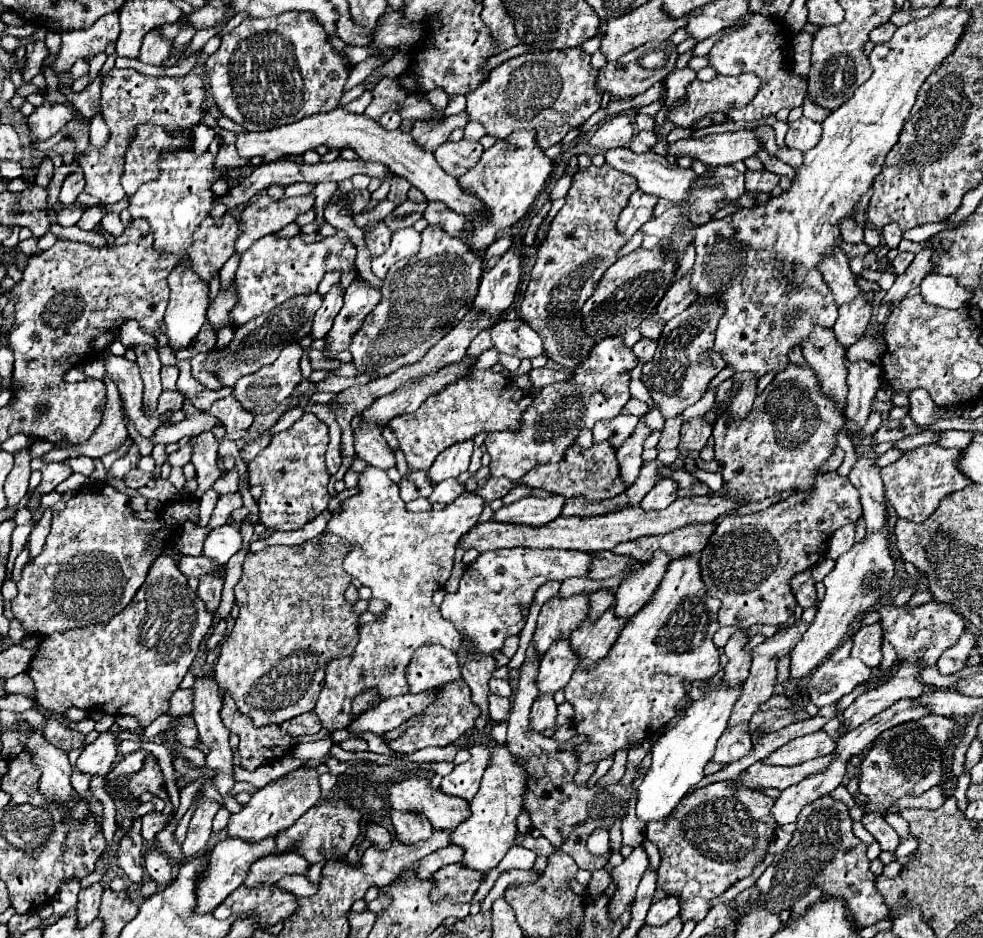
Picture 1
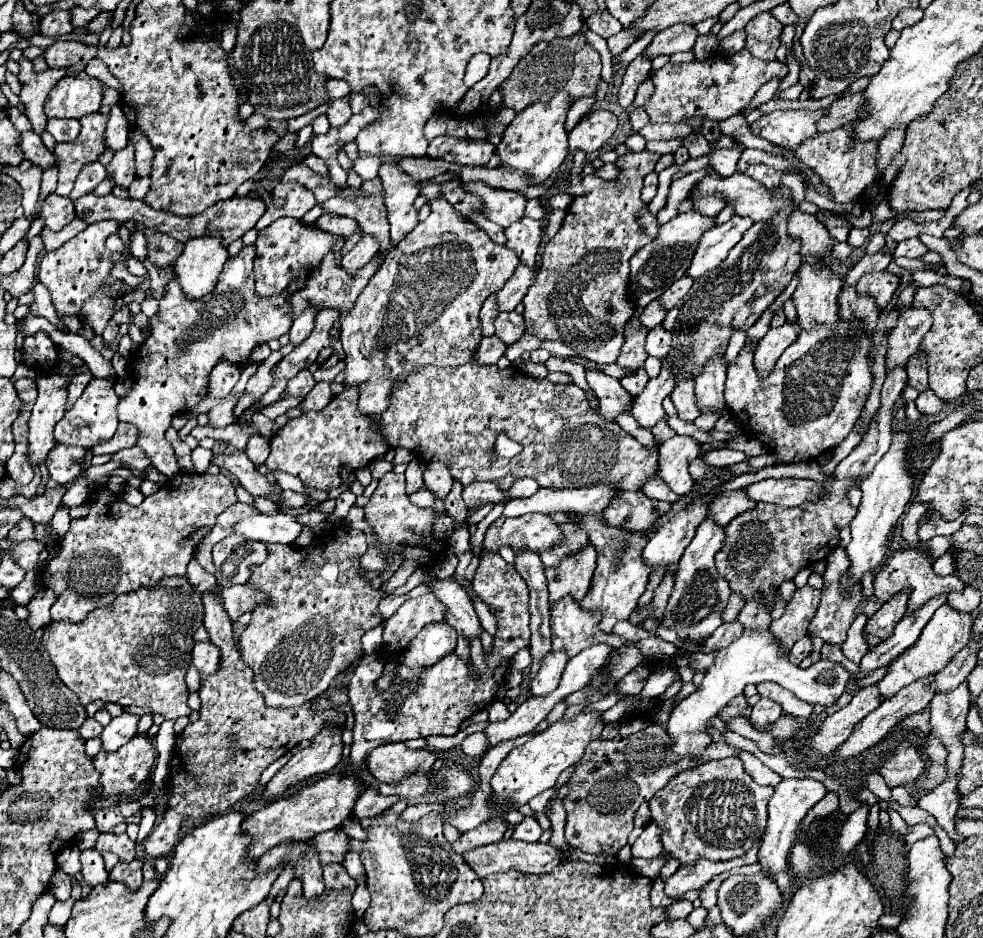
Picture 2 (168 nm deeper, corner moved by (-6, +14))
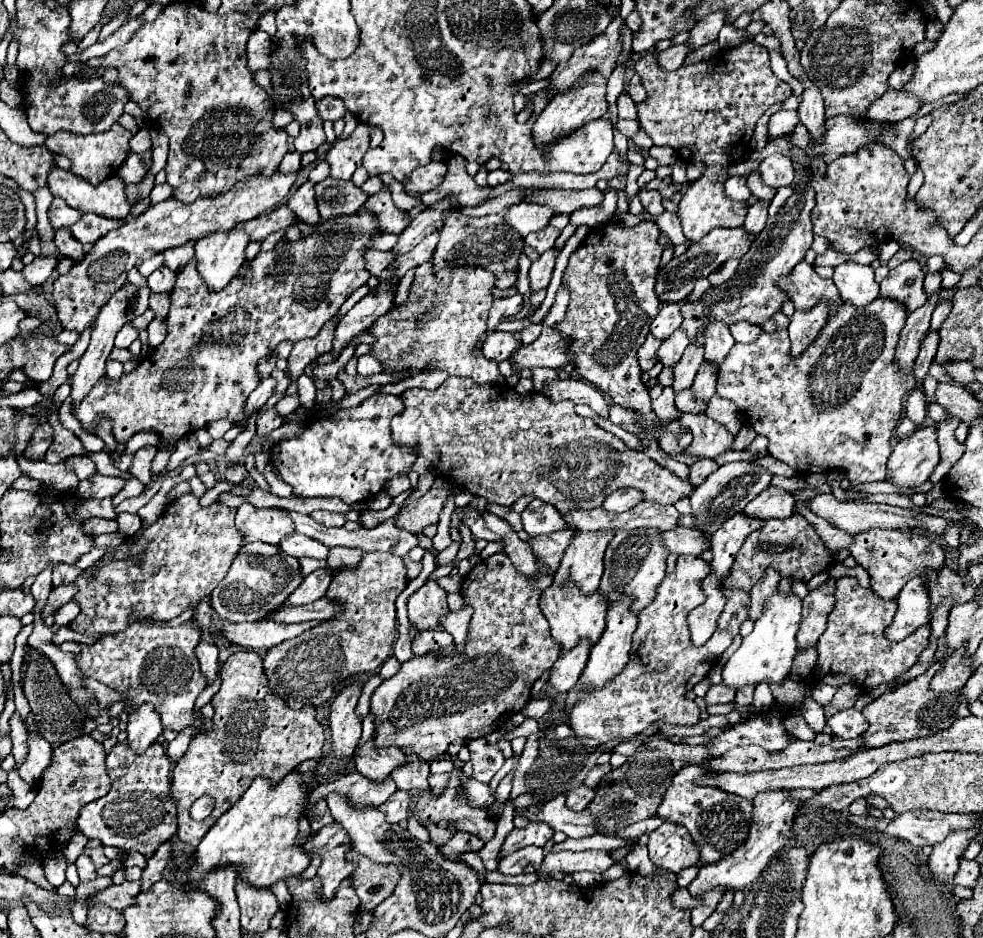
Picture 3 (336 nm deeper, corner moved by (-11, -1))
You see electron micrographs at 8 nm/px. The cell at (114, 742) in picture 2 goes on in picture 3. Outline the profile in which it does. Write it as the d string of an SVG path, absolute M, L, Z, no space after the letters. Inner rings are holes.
M152 703L140 705L128 717L128 743L136 753L142 753L156 737L162 733L162 723L156 707Z

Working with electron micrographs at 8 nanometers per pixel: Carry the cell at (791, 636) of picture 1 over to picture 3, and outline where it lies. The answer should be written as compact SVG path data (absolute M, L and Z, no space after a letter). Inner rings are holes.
M828 579L822 583L818 589L810 591L802 599L802 625L798 631L798 647L812 647L816 645L818 637L826 631L826 619L834 609L834 589L836 589L836 579Z

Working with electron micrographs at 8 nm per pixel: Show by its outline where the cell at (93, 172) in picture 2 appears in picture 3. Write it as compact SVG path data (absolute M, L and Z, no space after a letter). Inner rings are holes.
M54 197L52 205L48 209L48 219L54 229L60 229L60 227L70 227L72 223L76 223L76 219L80 219L80 213L72 211L72 207L68 207L64 203L64 199Z

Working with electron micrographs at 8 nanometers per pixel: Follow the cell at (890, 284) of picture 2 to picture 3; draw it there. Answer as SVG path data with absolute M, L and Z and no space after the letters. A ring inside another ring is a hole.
M910 259L892 269L890 275L880 283L880 293L882 297L892 297L904 303L908 311L922 307L928 295L924 291L924 269L920 261Z

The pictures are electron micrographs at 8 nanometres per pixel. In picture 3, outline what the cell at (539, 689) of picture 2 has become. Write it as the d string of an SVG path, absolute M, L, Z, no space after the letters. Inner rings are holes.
M580 639L576 643L576 647L560 653L560 657L552 665L552 673L550 673L550 685L554 691L566 693L576 685L576 681L580 679L580 675L586 667L592 645L594 643L590 639Z

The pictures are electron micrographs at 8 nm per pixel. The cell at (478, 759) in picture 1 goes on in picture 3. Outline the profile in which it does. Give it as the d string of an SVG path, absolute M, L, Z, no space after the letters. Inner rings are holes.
M624 597L624 599L618 599L616 603L610 603L608 615L606 615L606 629L604 629L602 637L596 641L596 645L592 647L590 659L588 659L588 663L586 663L586 669L584 669L582 677L578 679L578 685L576 685L572 691L568 691L568 699L566 699L566 703L564 703L564 707L566 707L568 713L570 713L572 707L576 705L576 699L580 699L580 695L582 695L580 689L584 689L584 687L586 687L586 689L602 687L604 683L608 683L614 675L618 675L618 673L626 667L626 663L628 663L628 659L630 659L632 633L634 633L634 629L636 629L636 625L638 625L638 617L630 611L632 601L634 601L632 597Z

